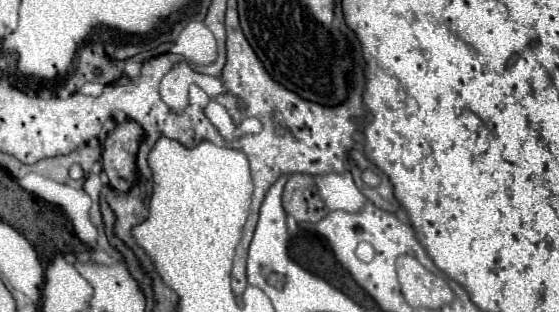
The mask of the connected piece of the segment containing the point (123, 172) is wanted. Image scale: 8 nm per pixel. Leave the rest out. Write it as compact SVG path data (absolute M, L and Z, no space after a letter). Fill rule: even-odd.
M135 121L117 125L103 141L103 171L107 173L111 187L125 193L137 185L137 153L143 137L143 129Z

